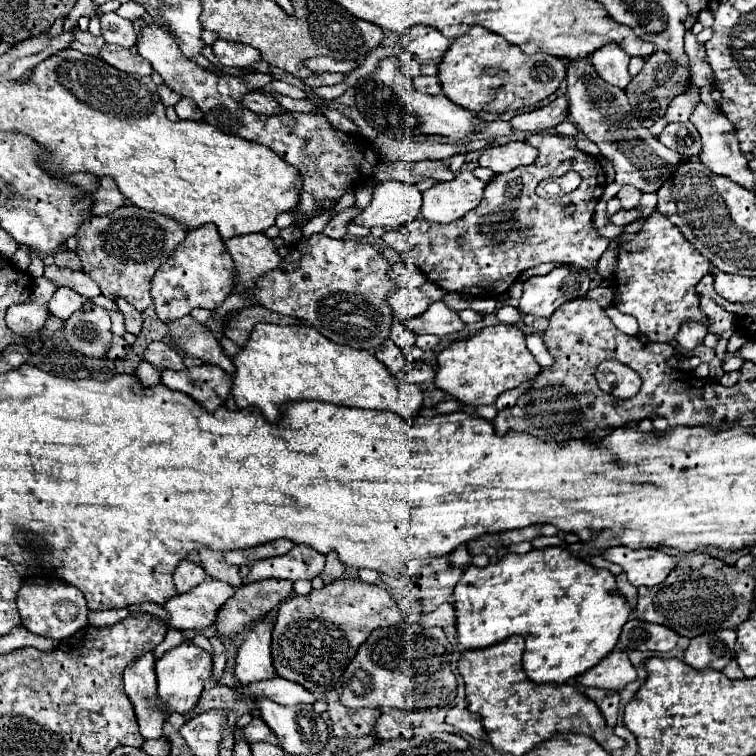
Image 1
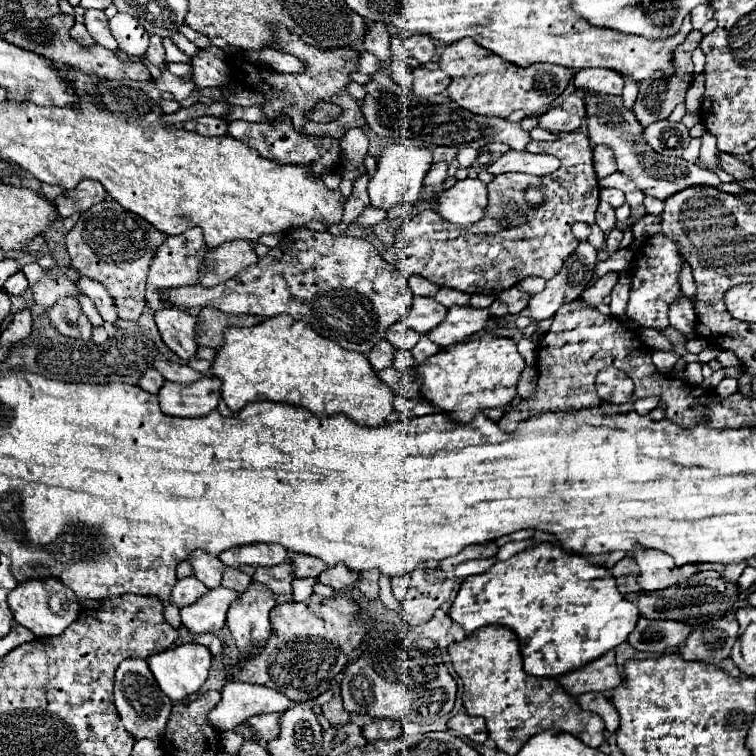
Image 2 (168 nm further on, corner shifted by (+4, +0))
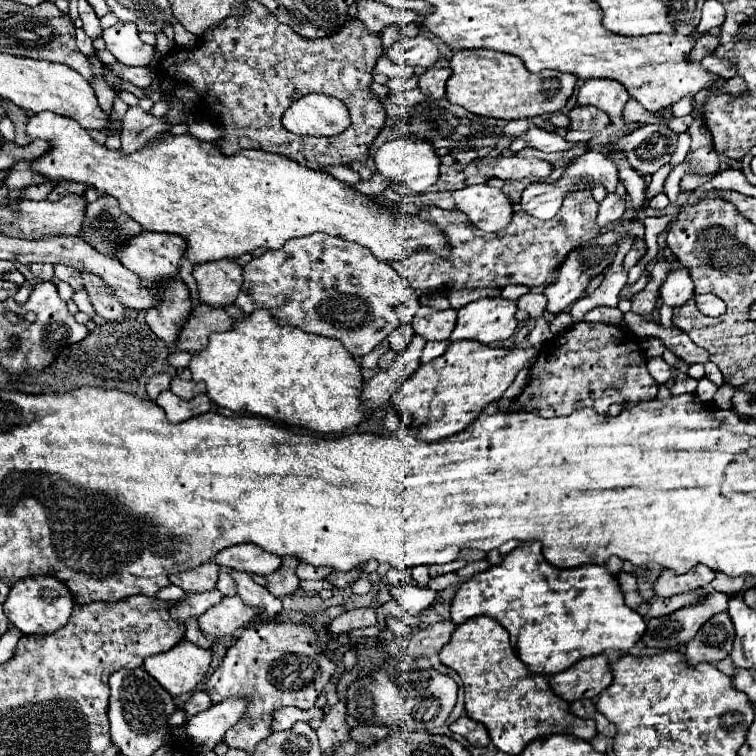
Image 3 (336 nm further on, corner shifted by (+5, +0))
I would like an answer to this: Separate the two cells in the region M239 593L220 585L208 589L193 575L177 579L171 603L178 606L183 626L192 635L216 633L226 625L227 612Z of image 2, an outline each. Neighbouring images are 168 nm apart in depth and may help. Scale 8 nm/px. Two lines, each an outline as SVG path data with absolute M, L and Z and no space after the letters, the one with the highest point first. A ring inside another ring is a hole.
M193 575L185 576L177 579L176 585L172 589L171 603L179 608L189 606L200 599L203 594L206 594L208 588L197 580Z
M220 585L206 591L195 603L179 608L183 626L192 635L216 633L226 625L227 612L239 593Z

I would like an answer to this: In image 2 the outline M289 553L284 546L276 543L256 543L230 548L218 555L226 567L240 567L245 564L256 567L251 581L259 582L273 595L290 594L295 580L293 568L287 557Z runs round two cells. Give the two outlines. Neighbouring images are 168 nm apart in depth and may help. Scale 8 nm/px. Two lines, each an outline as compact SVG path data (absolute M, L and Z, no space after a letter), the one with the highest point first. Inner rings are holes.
M256 543L230 548L218 555L226 567L240 567L245 564L255 567L277 566L287 561L289 553L276 543Z
M286 561L277 566L256 567L255 570L256 573L251 577L251 581L259 582L273 595L289 595L293 592L292 583L295 580L295 574L289 562Z

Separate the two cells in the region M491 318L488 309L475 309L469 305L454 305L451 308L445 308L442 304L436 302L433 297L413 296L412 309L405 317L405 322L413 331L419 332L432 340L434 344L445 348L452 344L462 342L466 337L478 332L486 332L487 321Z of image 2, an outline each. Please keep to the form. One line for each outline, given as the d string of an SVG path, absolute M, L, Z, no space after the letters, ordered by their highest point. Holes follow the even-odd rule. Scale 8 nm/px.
M413 296L412 309L405 317L405 322L413 331L426 335L431 328L439 327L447 316L447 308L436 302L433 297Z
M454 305L447 308L447 316L439 327L426 332L427 338L434 344L445 348L462 342L466 337L478 332L486 332L487 321L491 318L488 309L475 309L469 305Z

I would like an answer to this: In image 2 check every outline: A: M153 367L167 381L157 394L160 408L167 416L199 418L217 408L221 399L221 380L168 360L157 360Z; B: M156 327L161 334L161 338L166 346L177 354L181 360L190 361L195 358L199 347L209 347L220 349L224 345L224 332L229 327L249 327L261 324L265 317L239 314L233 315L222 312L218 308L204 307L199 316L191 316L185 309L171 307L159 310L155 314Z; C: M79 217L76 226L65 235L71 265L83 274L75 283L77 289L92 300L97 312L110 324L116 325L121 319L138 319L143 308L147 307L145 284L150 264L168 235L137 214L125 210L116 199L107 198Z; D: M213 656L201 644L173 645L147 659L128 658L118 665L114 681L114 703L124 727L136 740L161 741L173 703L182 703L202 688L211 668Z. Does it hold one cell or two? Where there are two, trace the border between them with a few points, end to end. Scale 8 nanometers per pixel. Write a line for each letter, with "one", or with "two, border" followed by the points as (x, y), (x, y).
A: two, border (205, 375), (189, 383), (167, 381)
B: two, border (197, 317), (195, 323), (195, 342), (199, 346)
C: two, border (83, 276), (86, 275), (103, 285), (111, 297), (116, 308), (116, 315), (120, 319)
D: two, border (147, 659), (147, 666), (156, 685), (173, 702)

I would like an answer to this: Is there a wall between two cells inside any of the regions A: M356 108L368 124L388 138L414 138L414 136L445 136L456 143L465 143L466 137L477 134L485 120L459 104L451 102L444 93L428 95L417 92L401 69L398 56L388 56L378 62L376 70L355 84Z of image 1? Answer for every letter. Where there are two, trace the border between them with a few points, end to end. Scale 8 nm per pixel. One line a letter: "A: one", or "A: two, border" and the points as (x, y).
A: one

